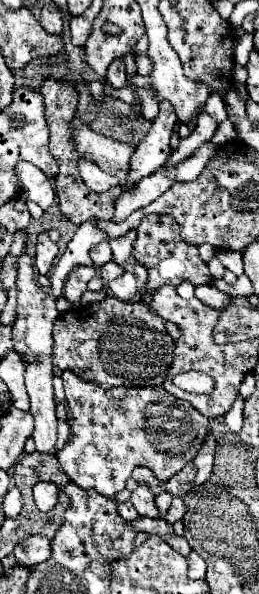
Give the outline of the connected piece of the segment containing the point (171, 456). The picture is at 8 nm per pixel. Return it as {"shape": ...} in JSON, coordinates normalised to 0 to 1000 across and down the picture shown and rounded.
{"shape":[[[239,625],[247,668],[270,715],[270,742],[216,763],[232,769],[232,786],[278,803],[278,810],[317,823],[371,823],[417,837],[440,837],[479,823],[486,806],[517,786],[571,786],[587,796],[641,813],[680,800],[726,776],[749,773],[788,736],[811,722],[803,705],[780,702],[734,678],[664,668],[633,652],[432,652],[386,655],[355,645],[309,641],[278,625]]]}

